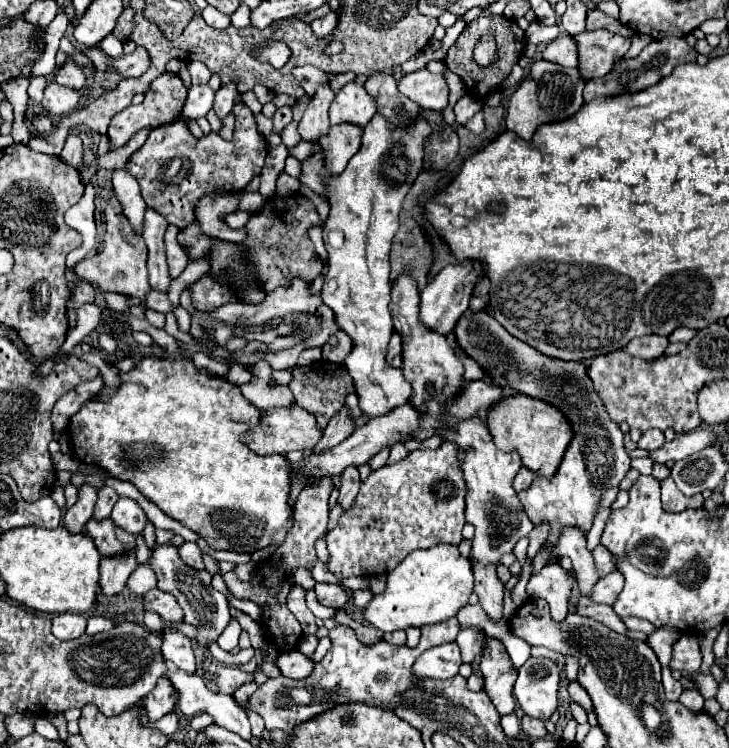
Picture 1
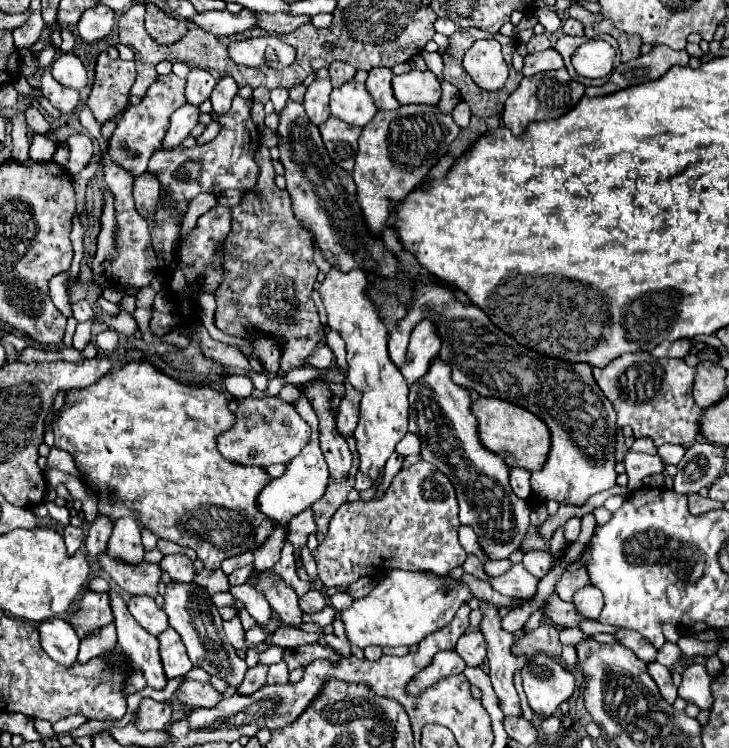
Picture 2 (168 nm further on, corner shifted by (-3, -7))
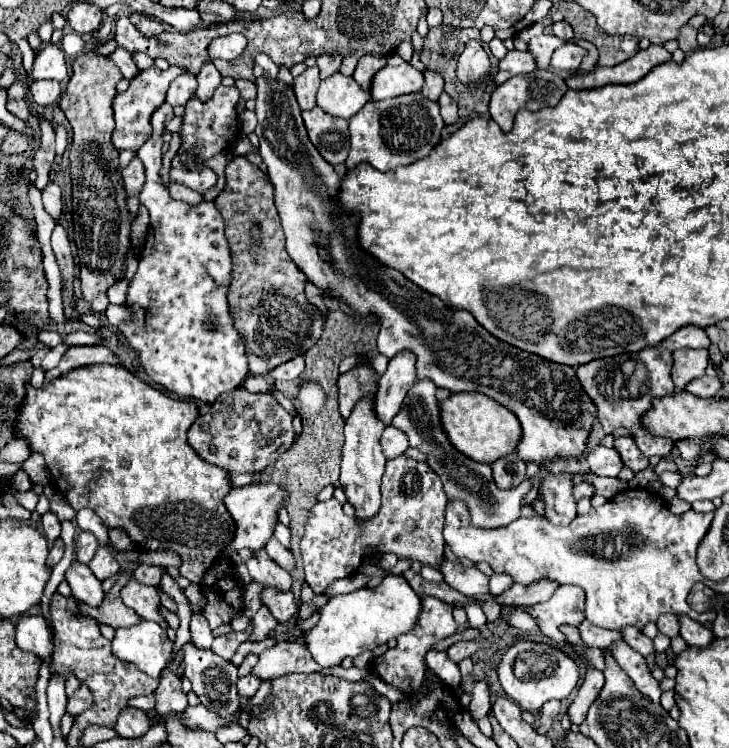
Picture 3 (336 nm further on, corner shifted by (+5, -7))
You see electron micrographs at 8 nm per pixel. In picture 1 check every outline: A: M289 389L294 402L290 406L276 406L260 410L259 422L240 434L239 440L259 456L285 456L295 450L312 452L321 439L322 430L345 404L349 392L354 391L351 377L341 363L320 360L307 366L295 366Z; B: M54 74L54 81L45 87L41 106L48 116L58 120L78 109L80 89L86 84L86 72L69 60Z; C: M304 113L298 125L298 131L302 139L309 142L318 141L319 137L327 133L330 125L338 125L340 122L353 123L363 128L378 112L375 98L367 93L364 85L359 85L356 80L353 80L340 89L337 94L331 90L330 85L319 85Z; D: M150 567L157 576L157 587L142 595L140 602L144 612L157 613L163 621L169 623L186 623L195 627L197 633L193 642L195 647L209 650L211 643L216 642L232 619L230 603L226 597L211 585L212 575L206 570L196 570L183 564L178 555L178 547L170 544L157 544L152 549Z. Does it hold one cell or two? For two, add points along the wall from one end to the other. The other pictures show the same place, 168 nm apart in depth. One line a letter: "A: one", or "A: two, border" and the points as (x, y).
A: two, border (293, 402), (310, 412), (315, 419), (316, 426), (321, 430)
B: two, border (54, 79), (59, 84), (79, 90)
C: two, border (336, 94), (328, 107), (330, 124)
D: two, border (156, 587), (168, 592), (174, 598), (182, 611), (182, 621)

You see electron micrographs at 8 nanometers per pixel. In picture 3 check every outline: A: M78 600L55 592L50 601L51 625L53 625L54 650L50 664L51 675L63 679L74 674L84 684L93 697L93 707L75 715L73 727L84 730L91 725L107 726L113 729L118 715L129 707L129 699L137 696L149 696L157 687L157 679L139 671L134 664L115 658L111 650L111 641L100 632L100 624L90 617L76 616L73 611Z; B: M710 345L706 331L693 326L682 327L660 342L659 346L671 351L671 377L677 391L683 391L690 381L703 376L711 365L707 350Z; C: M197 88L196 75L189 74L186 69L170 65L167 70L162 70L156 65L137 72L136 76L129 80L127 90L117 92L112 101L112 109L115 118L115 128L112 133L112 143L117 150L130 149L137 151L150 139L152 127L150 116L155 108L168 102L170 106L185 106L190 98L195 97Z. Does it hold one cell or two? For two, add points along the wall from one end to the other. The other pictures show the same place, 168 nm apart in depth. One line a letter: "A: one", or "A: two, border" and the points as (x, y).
A: one
B: two, border (706, 349), (703, 347), (684, 347), (671, 351)
C: two, border (187, 71), (178, 75), (169, 84), (165, 91), (165, 100)

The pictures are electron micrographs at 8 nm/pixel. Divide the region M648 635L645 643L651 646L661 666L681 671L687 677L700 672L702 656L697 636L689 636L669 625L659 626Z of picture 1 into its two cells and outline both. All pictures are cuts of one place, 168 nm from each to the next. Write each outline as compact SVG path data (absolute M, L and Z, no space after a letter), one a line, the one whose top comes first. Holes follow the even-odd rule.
M669 625L659 626L653 633L648 634L645 643L651 646L661 666L668 666L671 662L672 645L681 638L682 634L679 629Z
M682 634L678 641L672 645L672 657L669 669L681 671L687 677L700 672L702 656L699 652L697 636Z

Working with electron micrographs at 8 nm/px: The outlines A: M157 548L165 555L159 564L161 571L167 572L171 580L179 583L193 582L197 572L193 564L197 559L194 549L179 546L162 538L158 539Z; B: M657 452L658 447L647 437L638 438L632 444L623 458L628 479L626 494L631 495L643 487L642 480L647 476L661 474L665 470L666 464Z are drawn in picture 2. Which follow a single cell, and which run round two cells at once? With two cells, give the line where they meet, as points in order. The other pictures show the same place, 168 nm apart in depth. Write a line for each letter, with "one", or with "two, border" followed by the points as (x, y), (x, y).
A: two, border (165, 555), (176, 552), (185, 553), (192, 561)
B: two, border (629, 450), (632, 449), (637, 452), (650, 454), (657, 453)

